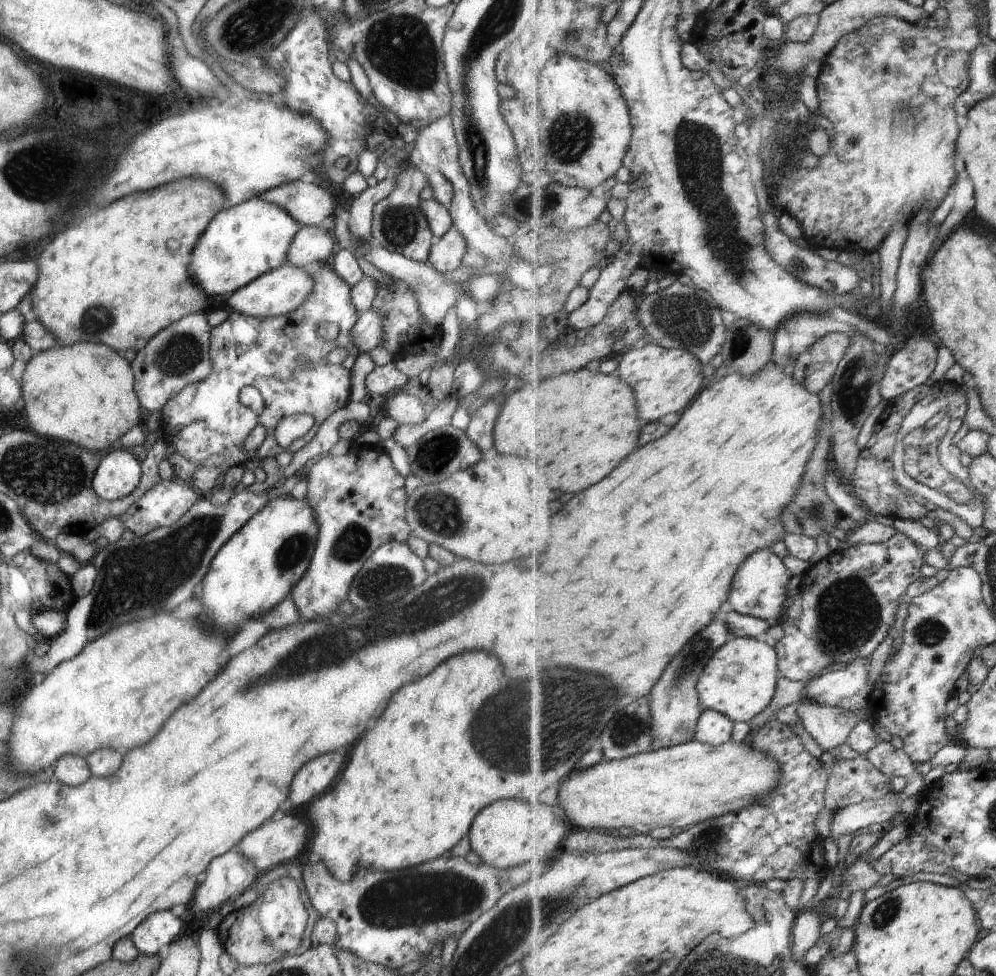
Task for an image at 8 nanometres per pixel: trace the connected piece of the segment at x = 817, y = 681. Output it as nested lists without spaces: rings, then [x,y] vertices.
[[[857,659],[844,670],[830,671],[815,677],[804,688],[803,698],[820,705],[861,711],[871,704],[873,684],[867,680],[867,661]]]

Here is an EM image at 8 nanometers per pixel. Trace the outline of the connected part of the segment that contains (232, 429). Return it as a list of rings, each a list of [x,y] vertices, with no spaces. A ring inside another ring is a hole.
[[[321,264],[320,270],[310,274],[310,277],[312,278],[310,293],[294,311],[274,317],[252,317],[231,311],[224,321],[210,328],[208,357],[211,364],[207,378],[195,381],[191,384],[190,389],[176,392],[159,410],[161,439],[167,445],[173,444],[175,453],[180,454],[185,460],[196,466],[200,466],[201,462],[211,454],[217,454],[223,458],[223,462],[217,467],[196,467],[194,469],[189,485],[201,496],[213,488],[217,476],[224,474],[231,466],[243,465],[246,460],[253,458],[274,457],[282,450],[293,454],[315,436],[319,425],[330,414],[333,414],[333,411],[343,408],[349,401],[351,369],[355,357],[359,353],[350,335],[351,327],[358,317],[350,301],[350,286],[336,275],[328,264]],[[321,322],[333,322],[338,326],[338,336],[333,342],[322,340],[317,336],[315,329]],[[340,346],[347,350],[347,358],[339,364],[326,364],[323,360],[325,355],[331,349]],[[296,356],[304,356],[307,359],[306,363],[295,362]],[[247,385],[253,386],[259,391],[263,400],[261,412],[253,412],[238,402],[239,390]],[[300,412],[311,414],[314,418],[313,426],[303,436],[293,440],[282,449],[275,440],[274,426],[282,416]],[[257,424],[265,429],[263,441],[255,450],[243,451],[241,445]]]

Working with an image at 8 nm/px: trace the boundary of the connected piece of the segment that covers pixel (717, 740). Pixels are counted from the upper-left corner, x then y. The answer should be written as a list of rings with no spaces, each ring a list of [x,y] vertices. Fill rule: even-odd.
[[[704,709],[698,722],[696,739],[719,746],[729,742],[733,736],[733,720],[713,709]]]

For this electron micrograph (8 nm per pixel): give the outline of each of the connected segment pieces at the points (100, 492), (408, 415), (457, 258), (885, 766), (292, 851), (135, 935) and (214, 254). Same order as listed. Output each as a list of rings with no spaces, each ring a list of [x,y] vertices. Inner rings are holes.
[[[116,446],[102,453],[92,474],[92,489],[103,501],[126,497],[137,486],[141,469],[139,461],[125,449]]]
[[[398,390],[381,400],[380,412],[394,418],[399,425],[419,424],[427,416],[421,403],[417,397]]]
[[[451,225],[439,241],[431,245],[427,262],[437,272],[451,272],[461,264],[461,256],[465,252],[464,238]]]
[[[879,741],[865,756],[890,779],[895,776],[911,778],[917,774],[911,757],[902,749],[895,749],[891,743]]]
[[[283,816],[281,820],[261,824],[239,844],[242,857],[254,864],[258,872],[272,870],[281,862],[297,859],[297,853],[307,840],[307,822],[297,816]]]
[[[169,910],[153,912],[131,932],[131,940],[141,954],[155,955],[167,948],[171,938],[175,939],[181,924],[183,922]]]
[[[253,197],[226,209],[221,209],[207,223],[205,230],[198,235],[194,242],[193,250],[190,251],[190,261],[186,266],[188,277],[190,281],[203,289],[207,297],[221,296],[226,292],[229,294],[268,270],[283,264],[286,261],[289,243],[302,226],[289,213],[286,213],[284,208],[275,203],[261,200],[259,197]]]

